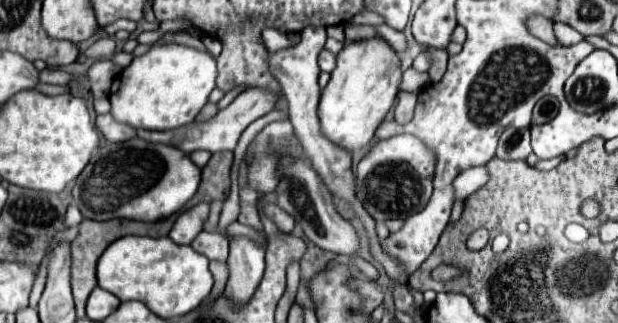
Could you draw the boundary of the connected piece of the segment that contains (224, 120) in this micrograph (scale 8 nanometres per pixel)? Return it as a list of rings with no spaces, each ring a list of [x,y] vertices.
[[[248,89],[244,93],[240,93],[226,109],[218,111],[216,117],[212,117],[210,121],[204,123],[188,123],[188,127],[176,127],[176,131],[148,131],[148,129],[136,129],[136,135],[140,139],[148,139],[150,143],[164,143],[164,145],[172,145],[172,147],[180,147],[180,151],[184,153],[192,153],[198,149],[206,149],[210,153],[216,151],[234,151],[242,131],[256,121],[258,117],[270,113],[276,107],[276,97],[274,93],[266,91],[266,89]]]

